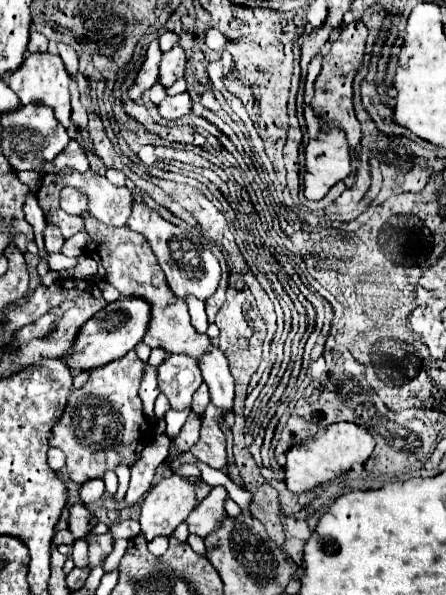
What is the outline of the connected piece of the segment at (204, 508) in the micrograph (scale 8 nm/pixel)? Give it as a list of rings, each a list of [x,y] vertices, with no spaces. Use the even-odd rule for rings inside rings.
[[[222,486],[212,488],[208,498],[198,502],[198,506],[194,506],[192,514],[188,516],[188,520],[186,520],[188,532],[196,534],[200,538],[210,534],[220,524],[220,520],[226,516],[226,510],[224,510],[226,498],[228,498],[228,492]]]

